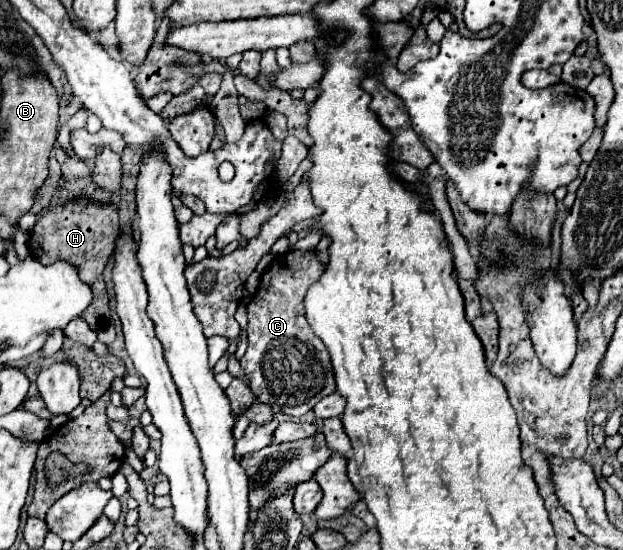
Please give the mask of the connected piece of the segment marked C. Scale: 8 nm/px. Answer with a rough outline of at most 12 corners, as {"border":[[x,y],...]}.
{"border":[[286,252],[248,304],[242,370],[292,418],[336,390],[302,304],[324,264]]}

